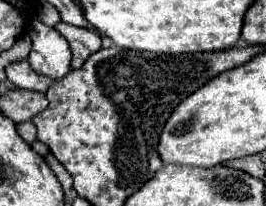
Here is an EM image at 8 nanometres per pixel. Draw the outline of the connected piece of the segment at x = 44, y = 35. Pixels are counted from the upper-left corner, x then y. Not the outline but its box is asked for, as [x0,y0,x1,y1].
[27,19,71,79]

